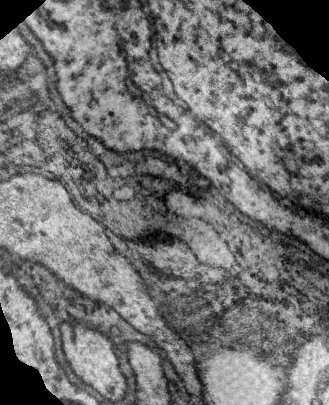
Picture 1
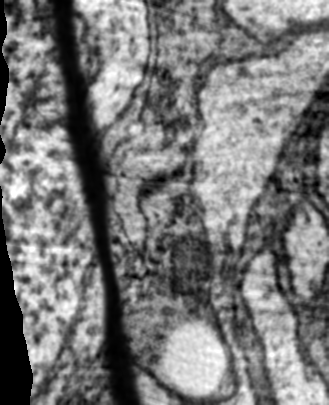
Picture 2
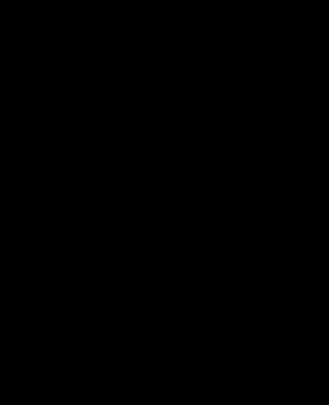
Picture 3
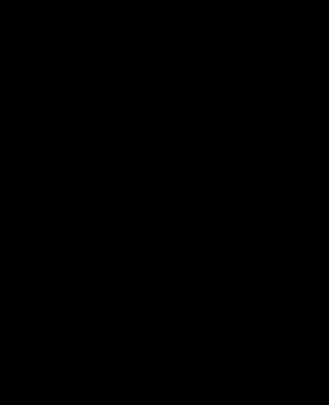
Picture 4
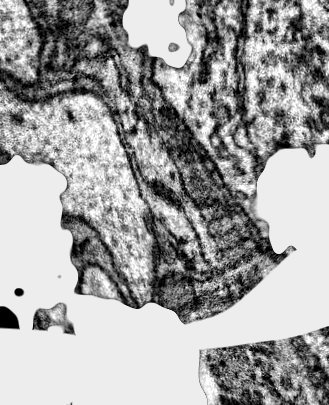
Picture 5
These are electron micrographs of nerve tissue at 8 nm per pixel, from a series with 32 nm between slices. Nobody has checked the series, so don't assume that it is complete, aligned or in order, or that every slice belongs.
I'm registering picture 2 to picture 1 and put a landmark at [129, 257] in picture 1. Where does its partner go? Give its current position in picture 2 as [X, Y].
[190, 184]

